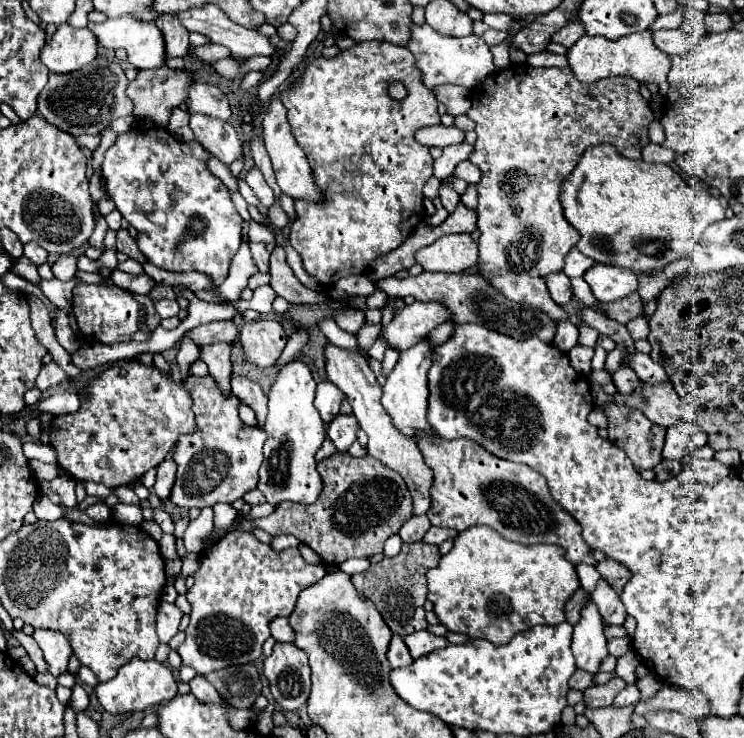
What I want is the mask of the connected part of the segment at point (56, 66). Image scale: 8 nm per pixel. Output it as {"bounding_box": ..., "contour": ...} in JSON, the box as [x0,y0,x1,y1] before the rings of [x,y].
{"bounding_box":[41,23,97,73],"contour":[[[67,23],[57,27],[57,33],[41,51],[41,61],[51,73],[73,73],[85,65],[89,65],[97,57],[97,41],[89,29],[75,29]]]}

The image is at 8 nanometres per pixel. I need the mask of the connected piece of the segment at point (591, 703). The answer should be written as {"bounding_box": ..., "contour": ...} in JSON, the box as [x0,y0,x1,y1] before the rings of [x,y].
{"bounding_box":[583,677,625,709],"contour":[[[613,677],[609,679],[605,685],[595,685],[595,687],[587,687],[583,691],[583,701],[589,709],[597,709],[597,707],[609,707],[615,699],[615,695],[619,691],[625,689],[625,681],[621,677]]]}

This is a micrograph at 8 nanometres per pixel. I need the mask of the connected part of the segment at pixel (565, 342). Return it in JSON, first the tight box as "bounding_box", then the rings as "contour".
{"bounding_box":[553,321,579,353],"contour":[[[561,321],[561,323],[557,323],[557,333],[555,333],[553,345],[567,353],[569,349],[573,349],[577,345],[577,337],[579,337],[577,327],[569,321]]]}

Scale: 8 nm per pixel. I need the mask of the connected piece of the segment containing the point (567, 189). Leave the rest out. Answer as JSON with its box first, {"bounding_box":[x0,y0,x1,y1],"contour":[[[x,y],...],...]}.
{"bounding_box":[561,145,725,273],"contour":[[[613,145],[589,147],[573,173],[563,181],[561,205],[565,219],[579,231],[581,239],[575,245],[583,255],[591,257],[597,263],[617,265],[633,269],[635,273],[657,273],[667,263],[677,261],[687,255],[689,243],[693,243],[705,227],[717,223],[725,217],[723,207],[711,193],[699,183],[699,189],[683,181],[669,165],[665,163],[645,163],[643,159],[627,159],[619,155]]]}

